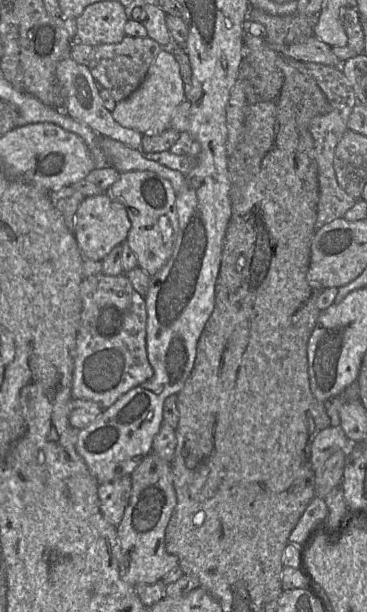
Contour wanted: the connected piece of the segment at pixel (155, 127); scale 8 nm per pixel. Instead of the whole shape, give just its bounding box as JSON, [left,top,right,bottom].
[111,48,185,134]

